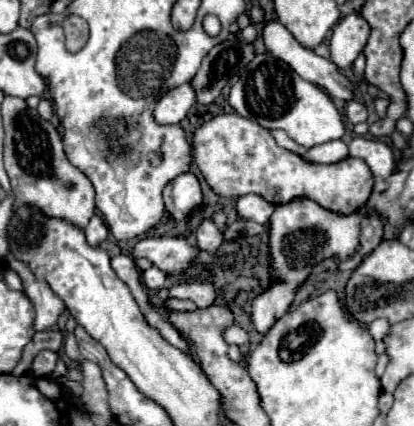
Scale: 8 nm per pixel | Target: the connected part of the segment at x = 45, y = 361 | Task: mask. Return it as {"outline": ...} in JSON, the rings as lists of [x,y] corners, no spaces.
{"outline":[[[44,349],[44,351],[40,351],[34,357],[32,371],[36,375],[52,375],[52,371],[56,367],[56,361],[58,361],[58,353],[56,351],[50,351],[50,349]]]}

